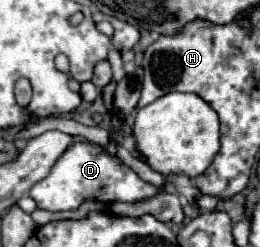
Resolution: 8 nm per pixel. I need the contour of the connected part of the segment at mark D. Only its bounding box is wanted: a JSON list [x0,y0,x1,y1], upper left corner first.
[31,141,167,211]

